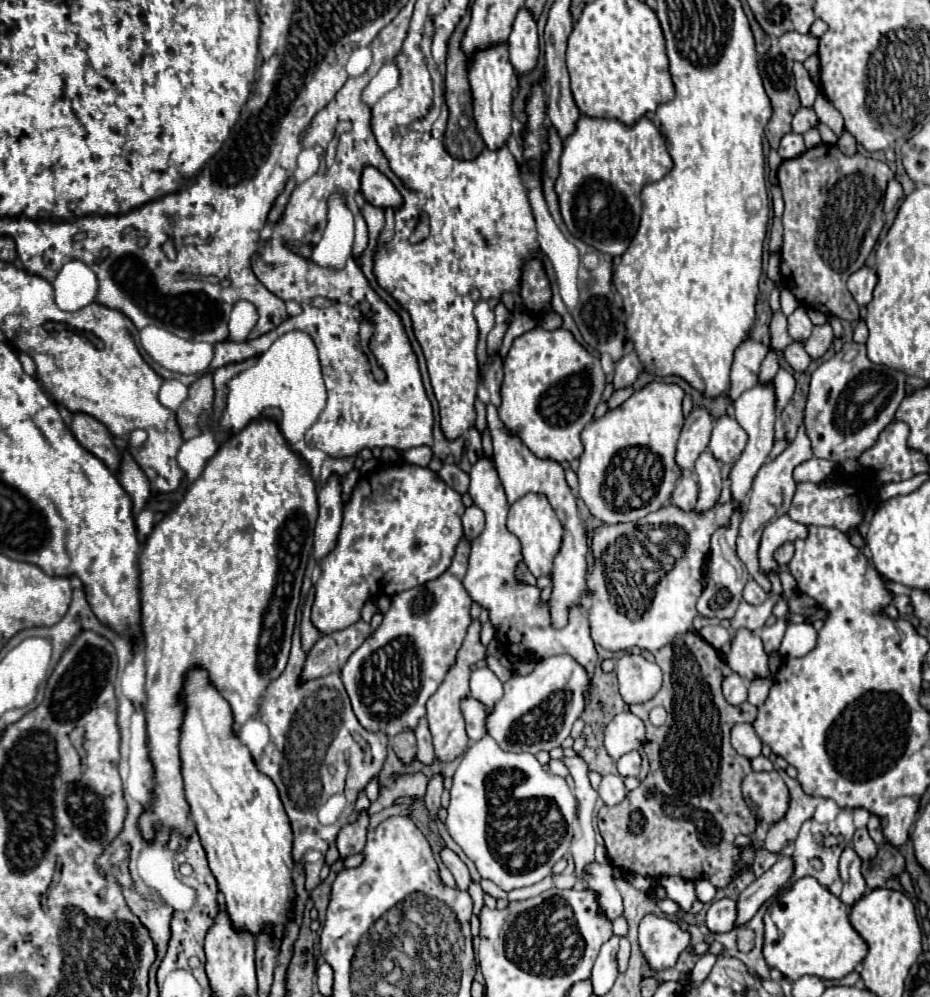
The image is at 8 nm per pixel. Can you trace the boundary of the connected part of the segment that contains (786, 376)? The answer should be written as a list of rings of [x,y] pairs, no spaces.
[[[780,369],[778,375],[774,377],[774,395],[776,395],[778,413],[788,405],[792,393],[794,393],[794,377],[786,369]]]

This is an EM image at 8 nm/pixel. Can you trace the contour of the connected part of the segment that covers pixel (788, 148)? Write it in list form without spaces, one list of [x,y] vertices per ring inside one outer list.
[[[786,133],[782,137],[782,143],[778,147],[778,153],[782,159],[792,159],[794,155],[802,155],[802,151],[806,151],[806,147],[800,133]]]

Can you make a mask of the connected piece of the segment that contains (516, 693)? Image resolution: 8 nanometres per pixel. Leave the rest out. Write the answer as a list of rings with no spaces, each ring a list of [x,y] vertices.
[[[570,655],[540,659],[532,673],[512,677],[504,683],[504,697],[486,719],[488,733],[504,751],[538,753],[560,747],[570,735],[574,721],[584,711],[584,693],[590,689],[586,669]]]

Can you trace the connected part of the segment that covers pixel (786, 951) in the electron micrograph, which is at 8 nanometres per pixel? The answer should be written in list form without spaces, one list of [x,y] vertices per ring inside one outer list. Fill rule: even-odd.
[[[802,877],[782,891],[764,915],[764,957],[790,981],[802,975],[842,979],[866,957],[868,945],[850,925],[850,907],[822,887],[814,877]]]

